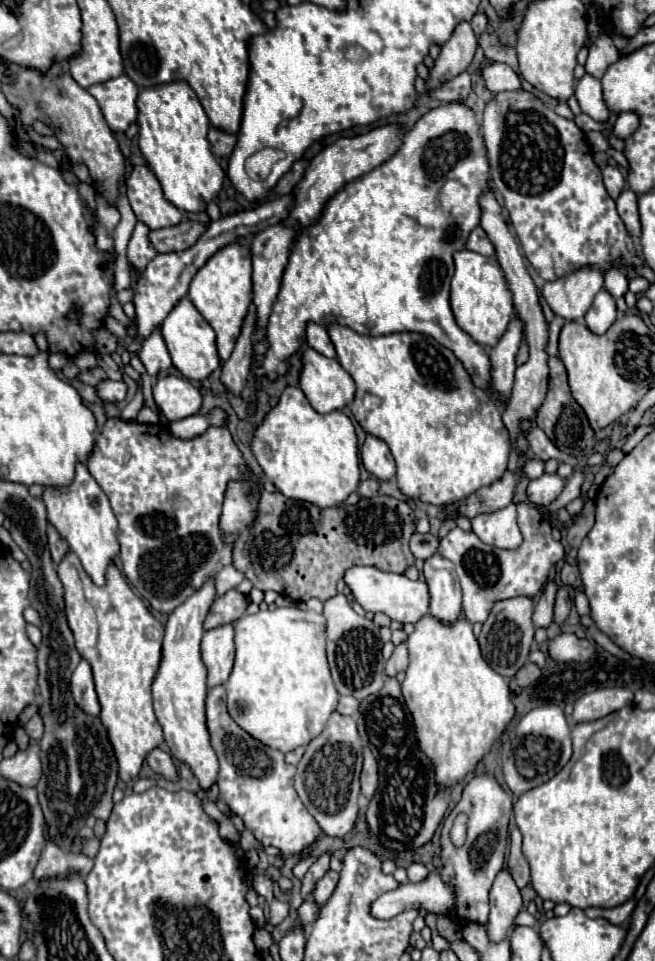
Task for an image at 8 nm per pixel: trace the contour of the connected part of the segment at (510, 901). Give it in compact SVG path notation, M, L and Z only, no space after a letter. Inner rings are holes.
M502 869L496 875L494 885L490 889L490 919L486 929L490 941L494 943L502 941L508 935L512 921L520 909L522 909L520 889L512 879L512 875L508 873L508 869Z

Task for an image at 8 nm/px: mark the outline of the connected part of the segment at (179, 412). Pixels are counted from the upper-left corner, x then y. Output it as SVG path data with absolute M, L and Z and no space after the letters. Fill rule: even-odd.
M176 375L158 379L152 387L152 395L158 411L168 421L178 421L196 415L202 407L200 391L188 379Z

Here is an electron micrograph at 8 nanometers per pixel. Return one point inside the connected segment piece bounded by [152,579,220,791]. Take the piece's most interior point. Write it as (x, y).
(179, 690)

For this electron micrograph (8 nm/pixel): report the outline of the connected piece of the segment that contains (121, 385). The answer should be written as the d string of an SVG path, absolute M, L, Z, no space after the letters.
M106 379L106 381L102 381L98 385L98 395L100 395L102 401L122 403L124 397L126 397L126 391L128 391L128 387L126 387L124 381L110 381L110 379Z

